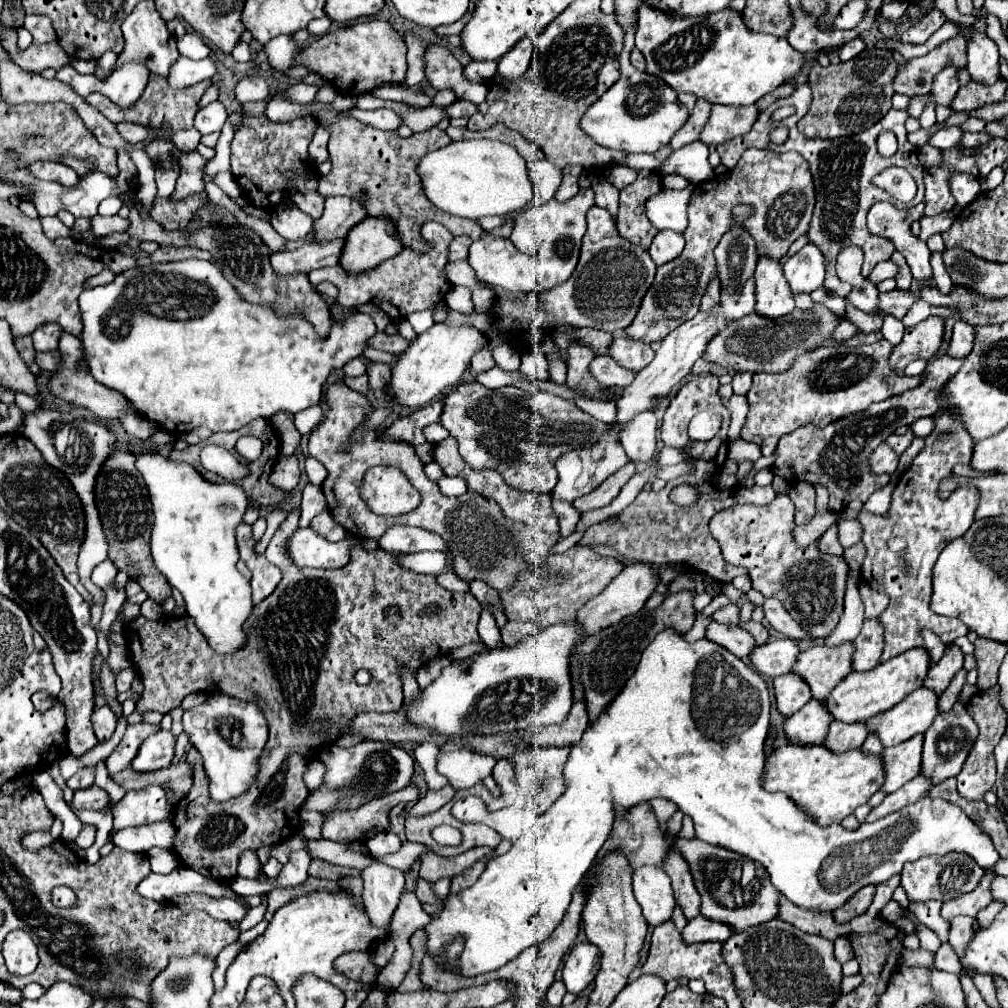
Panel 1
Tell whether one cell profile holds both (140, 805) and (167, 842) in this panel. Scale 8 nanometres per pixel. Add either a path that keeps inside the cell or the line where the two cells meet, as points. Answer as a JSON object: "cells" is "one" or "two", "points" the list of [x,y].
{"cells":"two","points":[[115,833],[130,827],[140,827],[140,825],[151,825],[162,821],[172,821]]}

